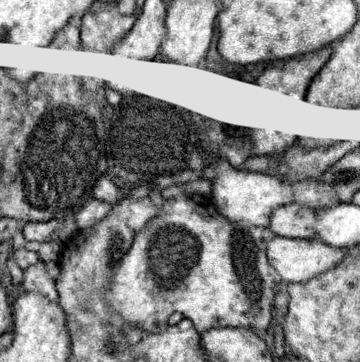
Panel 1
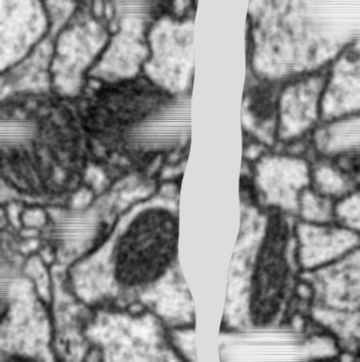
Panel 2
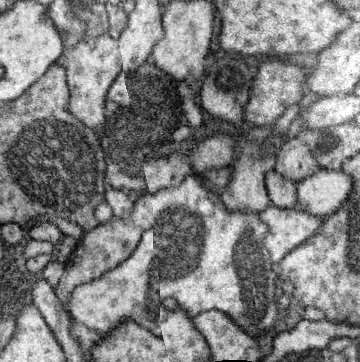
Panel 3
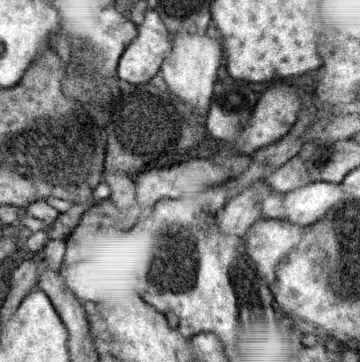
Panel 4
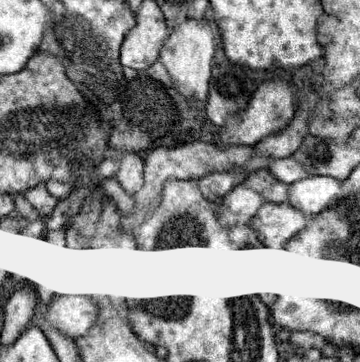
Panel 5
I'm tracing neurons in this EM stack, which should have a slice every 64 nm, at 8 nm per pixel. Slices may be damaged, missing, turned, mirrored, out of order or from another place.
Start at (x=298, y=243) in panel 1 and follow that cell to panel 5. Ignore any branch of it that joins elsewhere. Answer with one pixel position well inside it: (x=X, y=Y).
(x=276, y=222)

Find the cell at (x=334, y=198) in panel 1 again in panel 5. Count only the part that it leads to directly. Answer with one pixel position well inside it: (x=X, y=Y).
(x=289, y=170)

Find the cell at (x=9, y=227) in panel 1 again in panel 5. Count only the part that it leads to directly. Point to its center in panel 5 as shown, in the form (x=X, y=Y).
(x=4, y=207)

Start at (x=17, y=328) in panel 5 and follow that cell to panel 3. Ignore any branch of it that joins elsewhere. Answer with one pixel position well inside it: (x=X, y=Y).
(x=6, y=327)

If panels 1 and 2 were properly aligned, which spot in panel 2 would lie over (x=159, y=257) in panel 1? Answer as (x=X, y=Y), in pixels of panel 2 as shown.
(x=132, y=242)

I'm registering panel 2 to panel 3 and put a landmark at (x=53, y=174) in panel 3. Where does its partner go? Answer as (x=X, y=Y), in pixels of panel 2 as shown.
(x=22, y=155)

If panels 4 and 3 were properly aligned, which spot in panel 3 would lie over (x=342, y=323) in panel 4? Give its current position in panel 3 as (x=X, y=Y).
(x=342, y=298)

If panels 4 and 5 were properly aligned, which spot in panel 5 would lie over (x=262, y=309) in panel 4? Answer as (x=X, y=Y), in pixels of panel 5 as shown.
(x=258, y=327)

